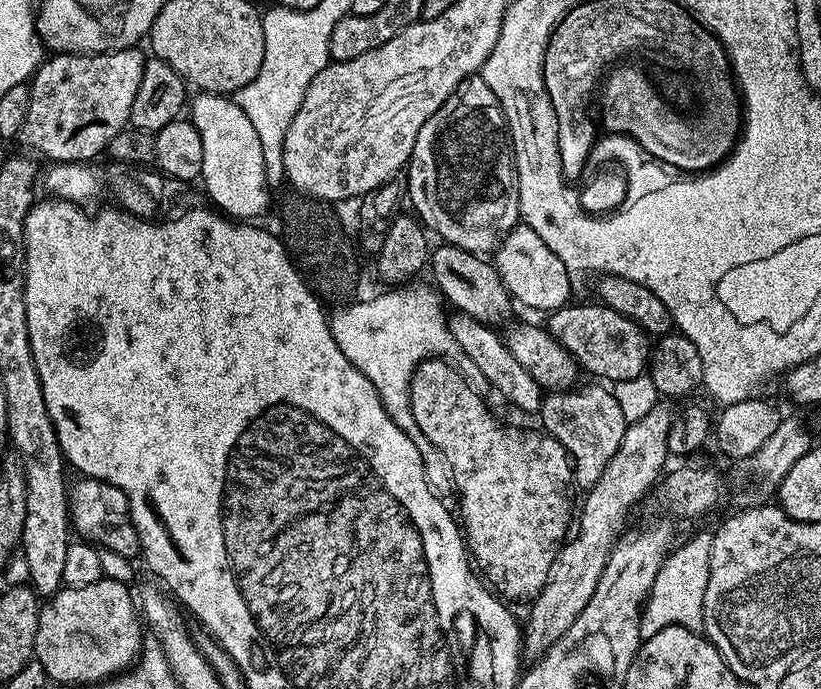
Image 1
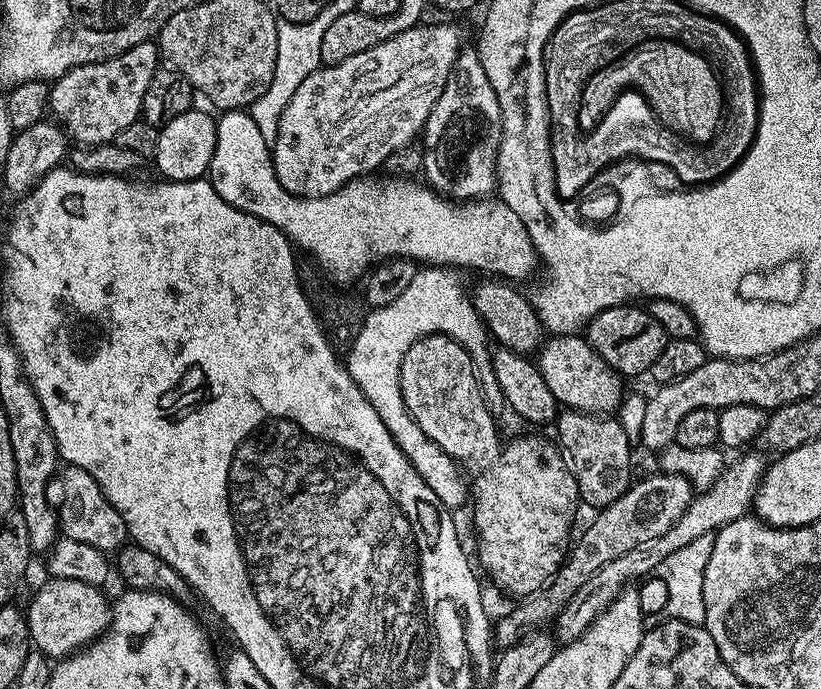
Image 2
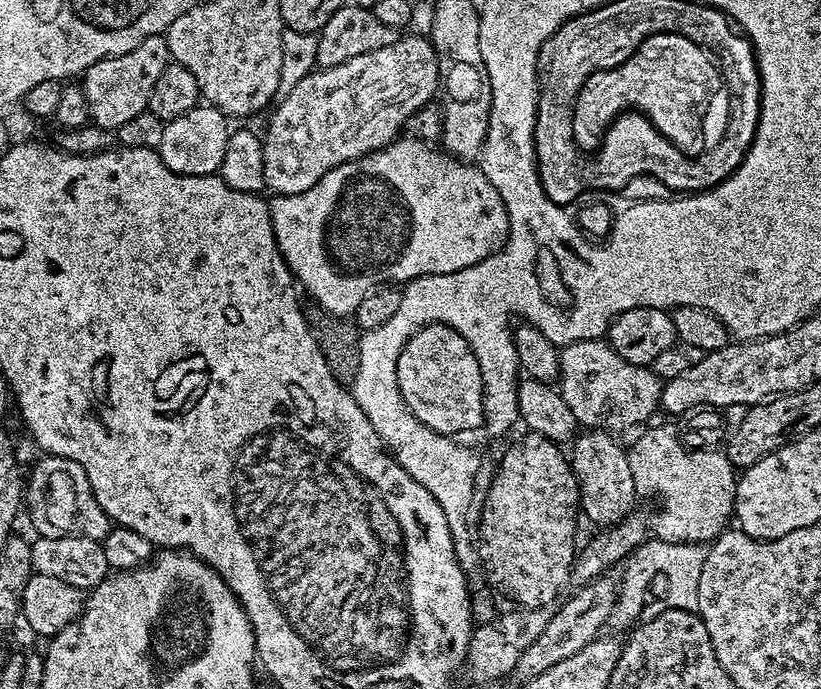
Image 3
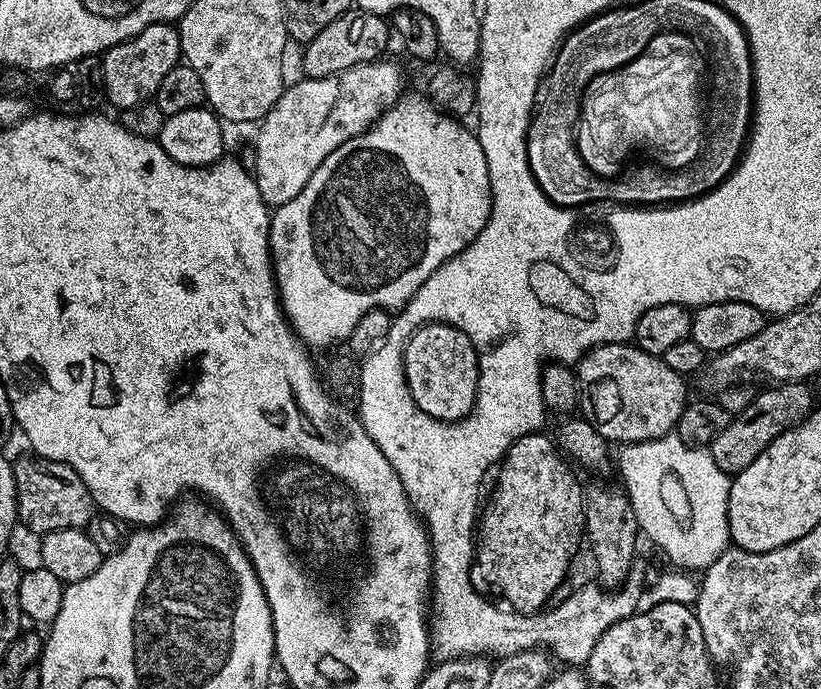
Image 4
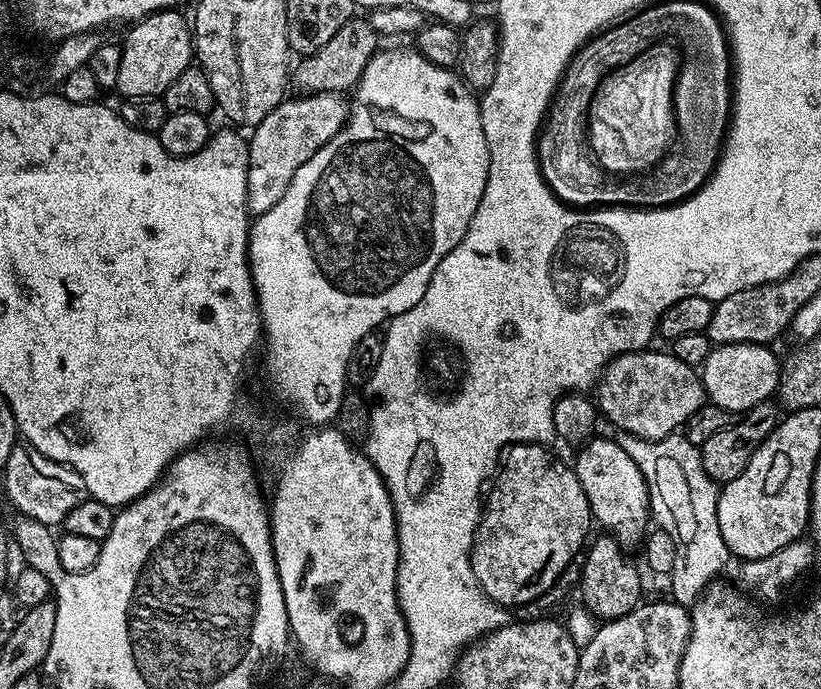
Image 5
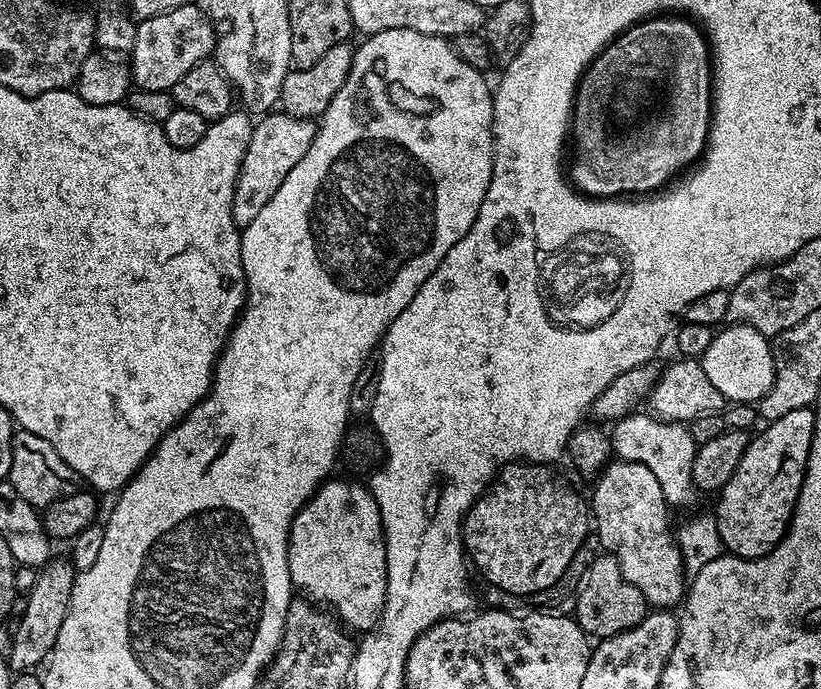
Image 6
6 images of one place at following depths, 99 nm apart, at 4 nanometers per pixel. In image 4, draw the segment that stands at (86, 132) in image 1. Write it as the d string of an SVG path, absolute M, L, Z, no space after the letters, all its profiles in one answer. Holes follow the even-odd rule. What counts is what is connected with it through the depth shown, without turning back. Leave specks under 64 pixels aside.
M171 23L151 24L134 38L123 40L121 44L115 44L113 48L109 48L103 53L102 59L104 61L104 94L107 103L113 104L116 110L143 104L155 97L158 86L162 86L162 78L166 78L166 74L170 74L170 70L174 70L174 66L181 63L179 31Z

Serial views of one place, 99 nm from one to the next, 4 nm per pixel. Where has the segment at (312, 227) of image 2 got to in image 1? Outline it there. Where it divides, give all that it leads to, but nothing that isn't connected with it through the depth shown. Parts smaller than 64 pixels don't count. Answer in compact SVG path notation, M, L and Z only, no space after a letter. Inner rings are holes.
M200 92L190 100L190 121L202 138L202 164L200 176L213 205L221 213L245 212L245 217L256 218L268 208L270 189L264 173L262 141L254 130L250 118L236 104L231 95L219 92ZM523 222L517 224L500 243L494 253L494 263L496 273L502 278L505 288L512 293L512 299L517 305L525 304L528 308L537 308L543 314L551 314L573 299L573 277L562 258L558 258L558 254L546 246L541 233Z

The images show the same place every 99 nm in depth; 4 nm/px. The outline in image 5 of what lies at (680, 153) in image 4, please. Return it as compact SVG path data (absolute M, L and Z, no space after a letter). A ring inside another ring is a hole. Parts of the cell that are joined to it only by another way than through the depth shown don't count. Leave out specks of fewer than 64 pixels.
M671 43L653 44L634 57L629 64L613 68L607 78L600 81L588 111L588 142L591 155L605 172L643 174L655 164L659 164L673 147L676 136L676 113L672 107L672 95L676 89L676 75L680 73L681 59L681 53Z

